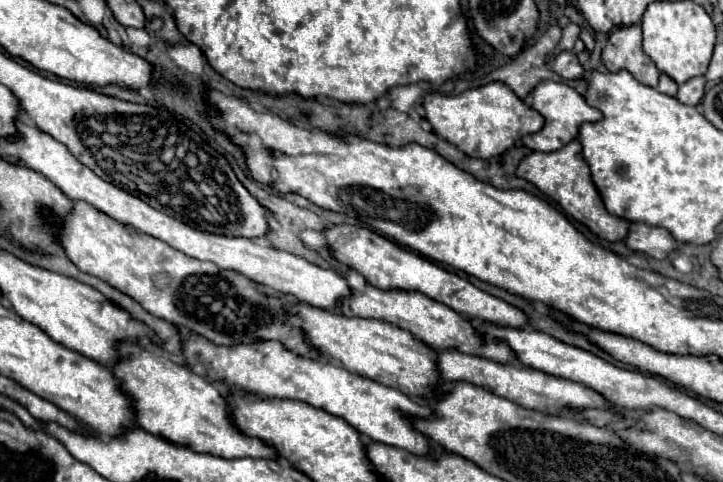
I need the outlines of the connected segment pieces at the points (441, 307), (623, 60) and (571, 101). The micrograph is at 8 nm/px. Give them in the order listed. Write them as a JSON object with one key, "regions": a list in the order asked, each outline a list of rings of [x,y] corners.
{"regions":[[[[368,286],[364,292],[352,290],[352,298],[340,302],[340,310],[344,316],[358,316],[366,320],[382,320],[394,326],[400,326],[408,330],[412,336],[420,338],[422,342],[434,346],[434,348],[462,348],[462,352],[474,352],[476,356],[486,356],[488,360],[498,360],[500,364],[514,364],[510,360],[510,352],[502,348],[502,344],[482,344],[478,340],[478,332],[474,332],[474,320],[458,314],[446,304],[440,304],[432,298],[426,298],[420,292],[400,292],[400,290],[380,290]]],[[[624,26],[610,34],[606,48],[602,50],[602,64],[608,72],[628,70],[638,82],[656,88],[658,68],[642,50],[640,26]]],[[[542,80],[536,84],[536,88],[532,90],[532,108],[536,112],[542,114],[544,118],[544,126],[542,130],[538,130],[536,134],[528,134],[522,138],[522,144],[528,146],[530,150],[538,150],[538,152],[552,152],[562,148],[564,144],[568,144],[570,140],[576,138],[578,128],[582,122],[596,122],[602,118],[602,112],[596,108],[590,108],[586,104],[586,100],[570,86],[560,84],[560,82],[552,82],[552,80]]]]}

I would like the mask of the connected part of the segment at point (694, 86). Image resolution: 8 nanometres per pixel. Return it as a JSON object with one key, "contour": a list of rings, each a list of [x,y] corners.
{"contour":[[[692,78],[692,80],[688,80],[686,84],[682,84],[678,88],[678,94],[676,94],[676,98],[682,104],[690,104],[690,106],[696,106],[702,96],[704,96],[704,78]]]}

